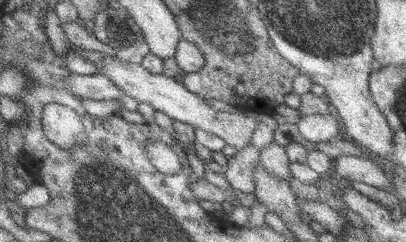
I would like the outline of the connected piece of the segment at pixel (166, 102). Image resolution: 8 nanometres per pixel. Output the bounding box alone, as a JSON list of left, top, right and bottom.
[96,55,255,151]

